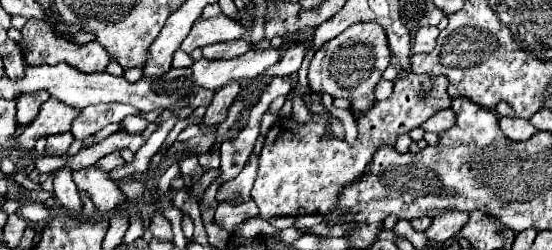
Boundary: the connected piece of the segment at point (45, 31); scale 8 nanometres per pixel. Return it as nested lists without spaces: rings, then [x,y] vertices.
[[[31,19],[25,23],[25,27],[21,29],[21,51],[23,51],[23,59],[27,65],[57,65],[57,63],[67,63],[75,69],[79,69],[81,73],[97,73],[97,71],[105,71],[107,69],[107,51],[91,41],[91,43],[83,43],[83,45],[75,45],[71,41],[65,41],[61,37],[55,37],[55,31],[51,27],[49,21],[43,19]]]

